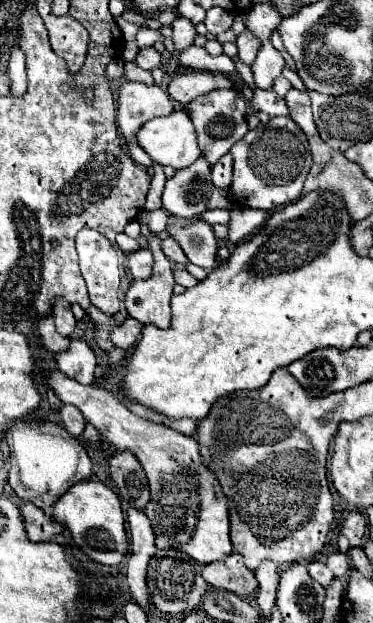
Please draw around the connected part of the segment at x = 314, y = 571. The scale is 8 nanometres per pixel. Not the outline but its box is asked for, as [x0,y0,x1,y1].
[308,562,334,588]

